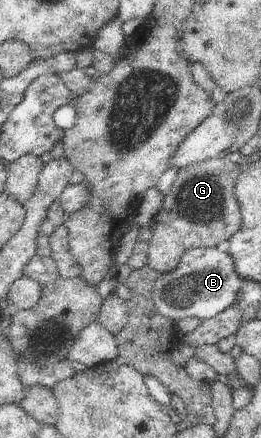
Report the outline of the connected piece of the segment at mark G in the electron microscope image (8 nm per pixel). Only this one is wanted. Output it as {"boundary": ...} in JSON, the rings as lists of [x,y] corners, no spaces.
{"boundary":[[[223,157],[206,160],[177,172],[161,208],[151,221],[153,236],[147,243],[149,267],[161,275],[173,272],[187,251],[217,247],[239,230],[242,216],[234,188],[243,168]]]}

